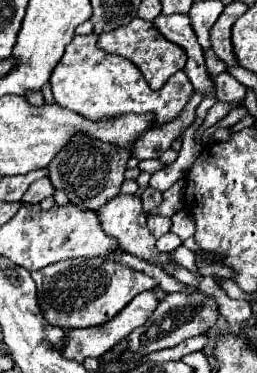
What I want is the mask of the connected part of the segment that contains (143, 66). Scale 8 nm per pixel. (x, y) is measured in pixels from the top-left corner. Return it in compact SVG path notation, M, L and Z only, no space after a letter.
M134 17L130 21L130 25L122 25L120 29L114 29L110 33L100 33L98 47L104 49L106 53L116 53L116 55L130 59L142 71L144 79L148 81L148 85L152 89L160 89L172 73L176 73L178 69L182 69L186 65L186 51L180 49L178 45L172 45L172 41L162 37L154 29L152 23L148 23L140 17Z

